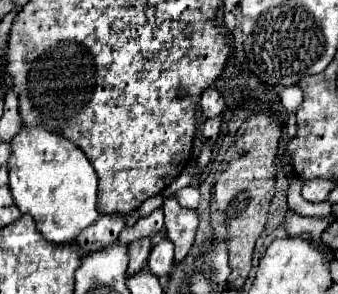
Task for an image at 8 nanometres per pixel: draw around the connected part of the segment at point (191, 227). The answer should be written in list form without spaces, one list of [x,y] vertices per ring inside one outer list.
[[[164,198],[162,210],[164,210],[164,232],[166,238],[170,238],[172,244],[176,246],[174,264],[178,264],[186,258],[194,242],[194,234],[198,228],[198,212],[182,208],[176,202],[170,204],[170,198]]]

